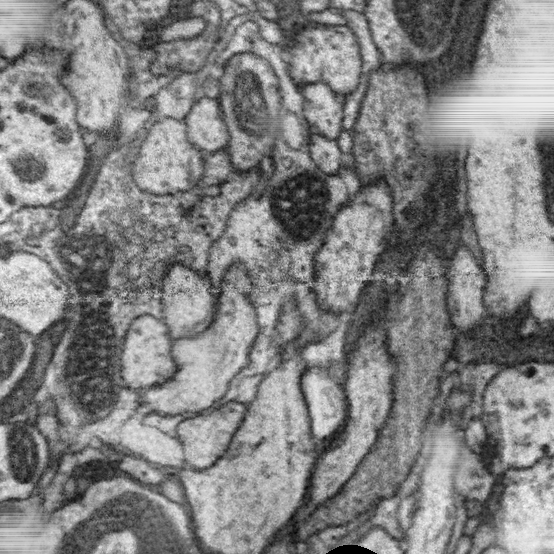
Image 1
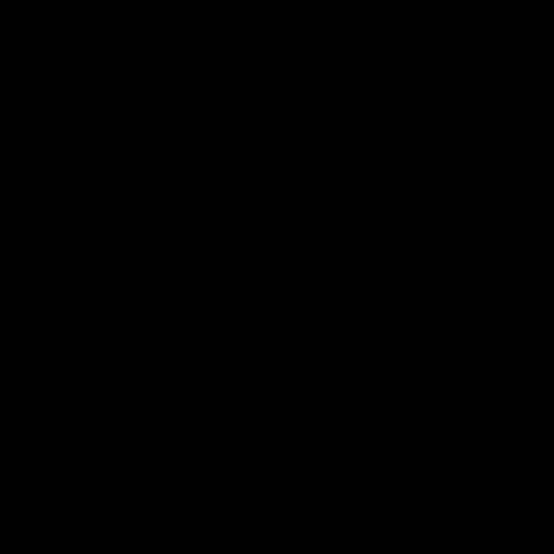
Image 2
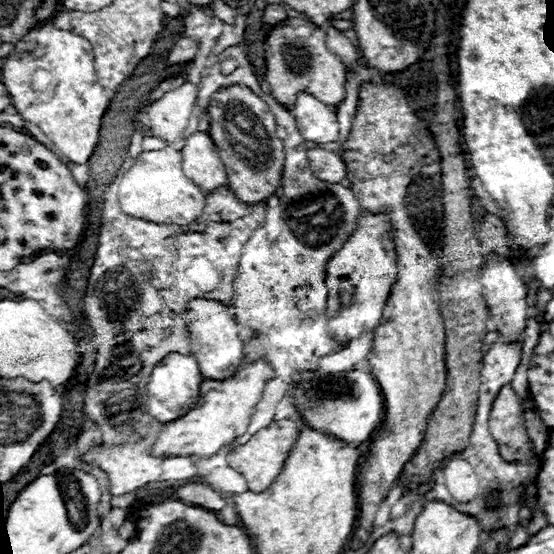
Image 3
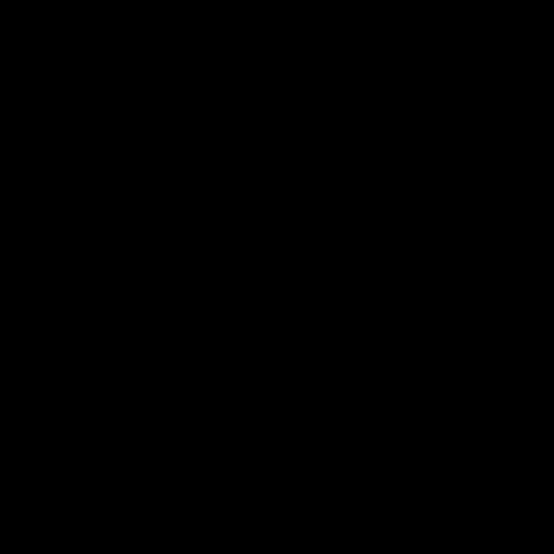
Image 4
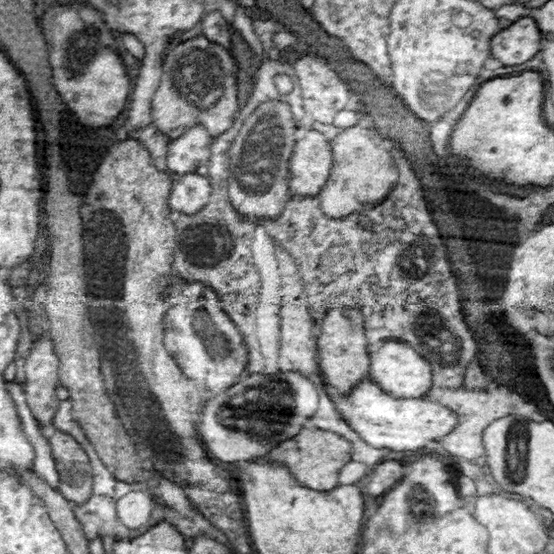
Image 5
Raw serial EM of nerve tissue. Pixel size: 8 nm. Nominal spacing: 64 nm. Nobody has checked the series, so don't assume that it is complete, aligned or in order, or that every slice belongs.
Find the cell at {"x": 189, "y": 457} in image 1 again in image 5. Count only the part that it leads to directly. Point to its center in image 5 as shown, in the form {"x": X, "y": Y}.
{"x": 313, "y": 459}

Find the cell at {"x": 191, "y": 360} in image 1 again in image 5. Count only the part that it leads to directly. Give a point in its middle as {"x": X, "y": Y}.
{"x": 389, "y": 424}

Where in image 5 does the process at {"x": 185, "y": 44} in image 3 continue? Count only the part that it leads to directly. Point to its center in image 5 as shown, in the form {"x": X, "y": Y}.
{"x": 283, "y": 40}

